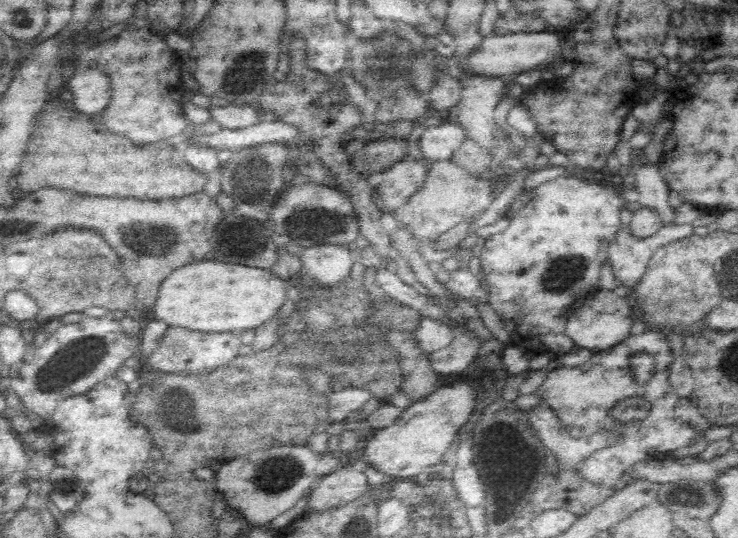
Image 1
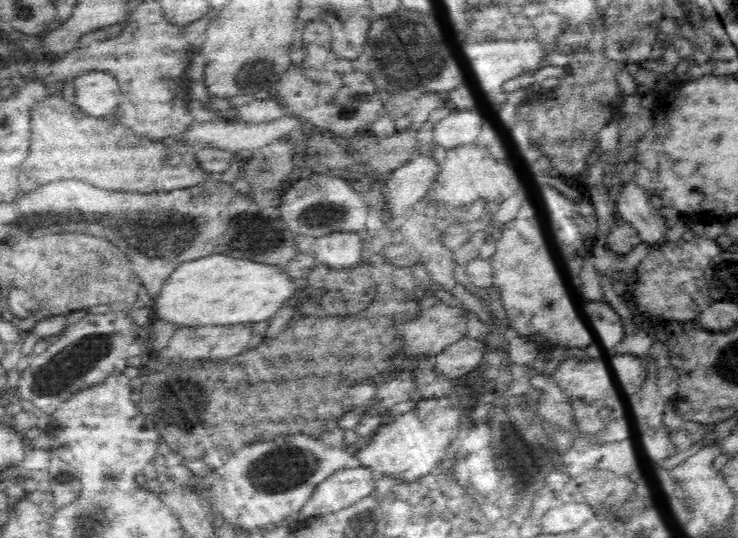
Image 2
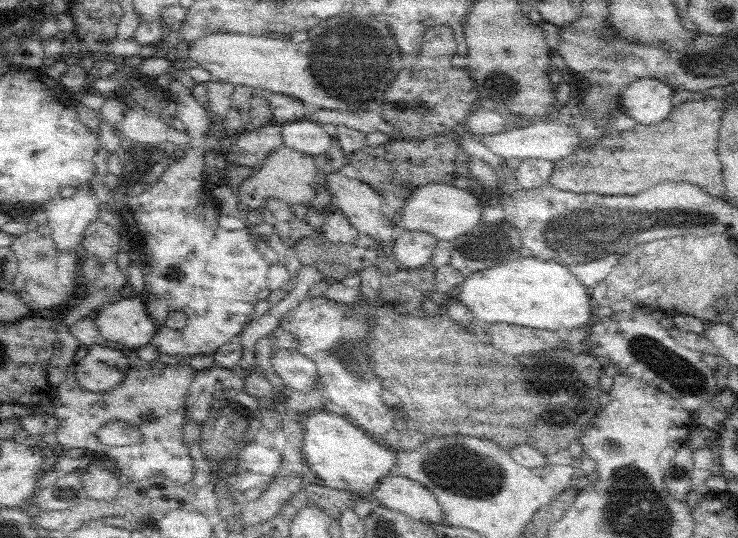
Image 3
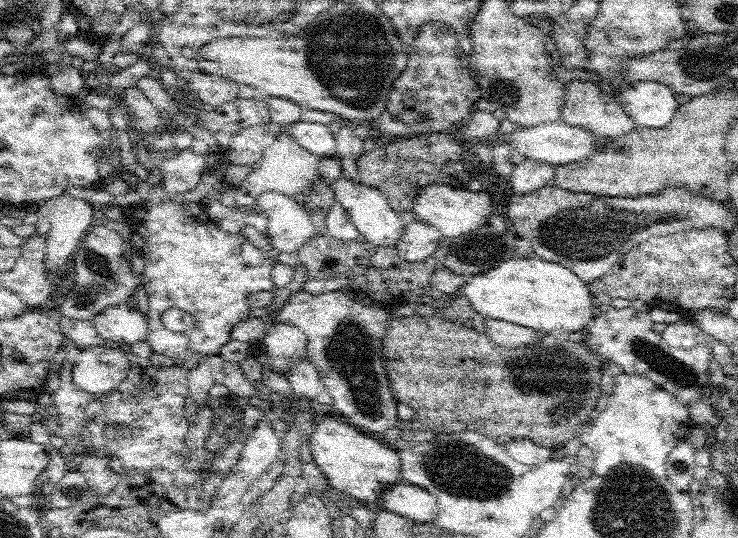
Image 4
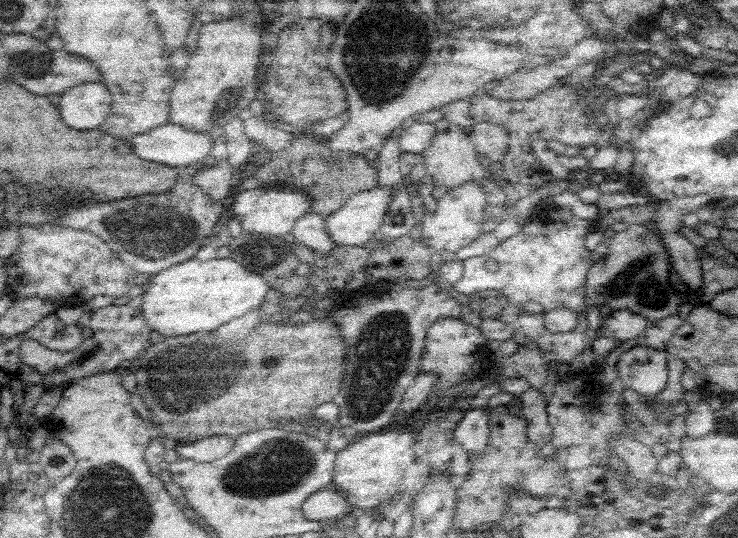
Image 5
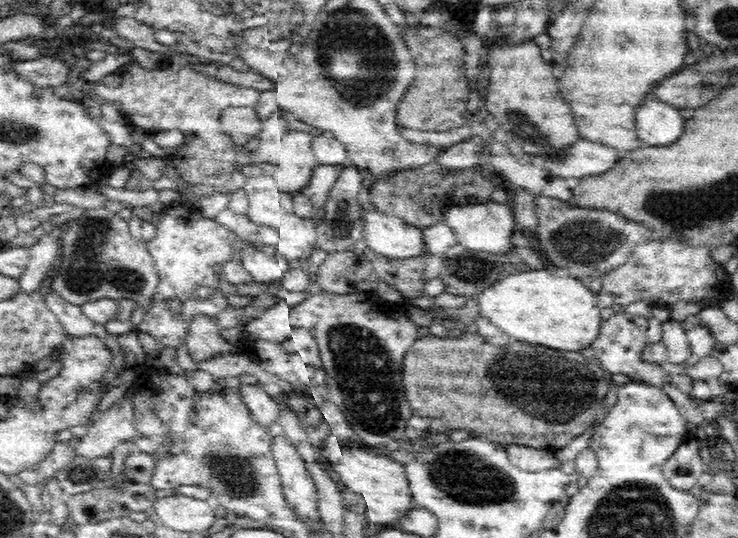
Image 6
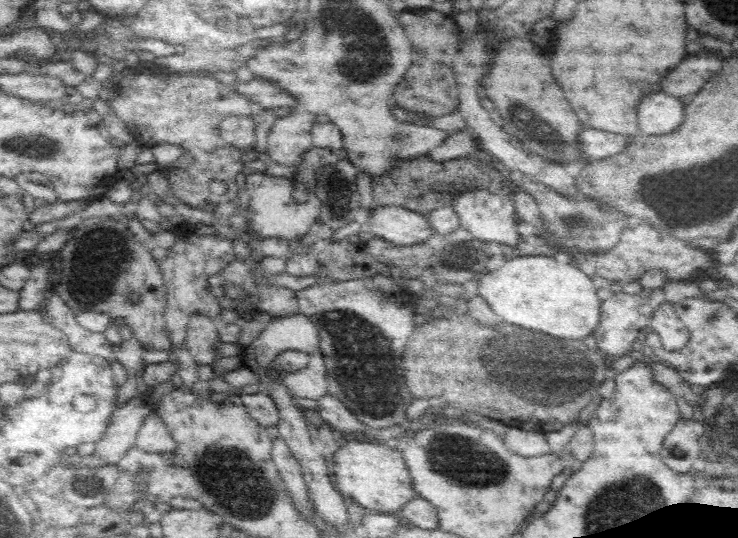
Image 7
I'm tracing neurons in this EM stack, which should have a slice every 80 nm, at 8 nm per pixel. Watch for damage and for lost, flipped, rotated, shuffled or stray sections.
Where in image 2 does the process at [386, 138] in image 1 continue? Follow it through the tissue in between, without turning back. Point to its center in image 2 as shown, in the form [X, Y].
[369, 158]

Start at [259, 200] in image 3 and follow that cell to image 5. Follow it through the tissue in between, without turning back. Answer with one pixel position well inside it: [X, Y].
[451, 162]

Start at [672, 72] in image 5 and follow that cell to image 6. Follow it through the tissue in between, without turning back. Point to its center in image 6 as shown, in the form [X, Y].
[51, 71]

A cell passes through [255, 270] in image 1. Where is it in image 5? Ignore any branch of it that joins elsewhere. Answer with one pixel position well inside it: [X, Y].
[196, 297]

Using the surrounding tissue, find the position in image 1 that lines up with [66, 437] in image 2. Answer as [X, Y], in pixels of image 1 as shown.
[64, 438]

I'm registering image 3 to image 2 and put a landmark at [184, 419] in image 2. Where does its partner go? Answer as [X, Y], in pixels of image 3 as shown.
[557, 421]

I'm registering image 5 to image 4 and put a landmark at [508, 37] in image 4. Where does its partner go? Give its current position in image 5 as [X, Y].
[229, 37]

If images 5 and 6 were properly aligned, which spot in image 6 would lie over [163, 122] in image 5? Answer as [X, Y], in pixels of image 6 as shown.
[577, 136]

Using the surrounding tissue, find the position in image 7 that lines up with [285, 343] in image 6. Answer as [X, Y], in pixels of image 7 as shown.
[288, 357]

